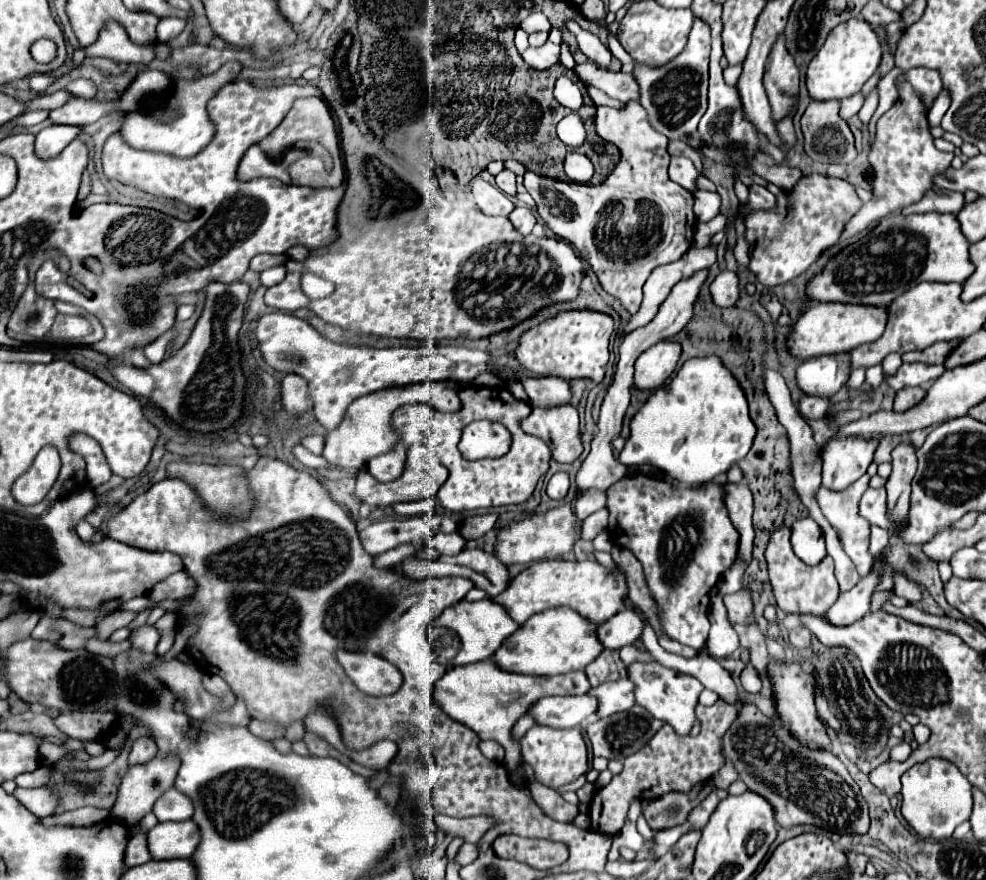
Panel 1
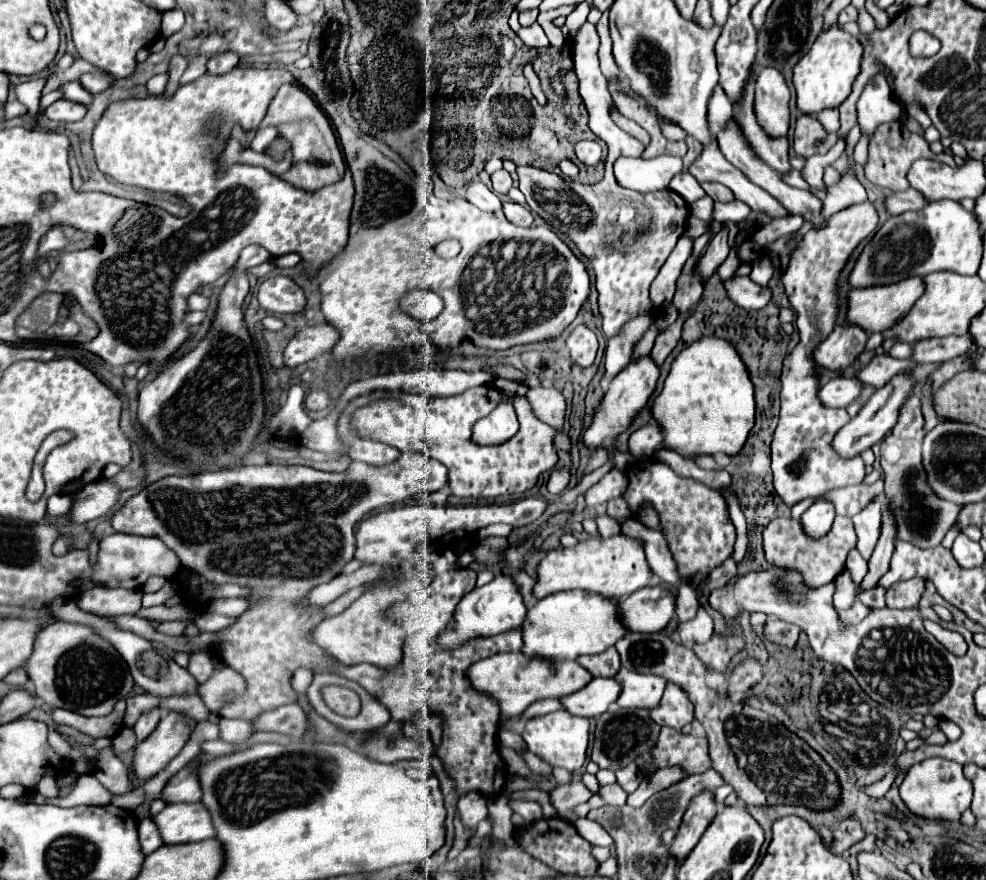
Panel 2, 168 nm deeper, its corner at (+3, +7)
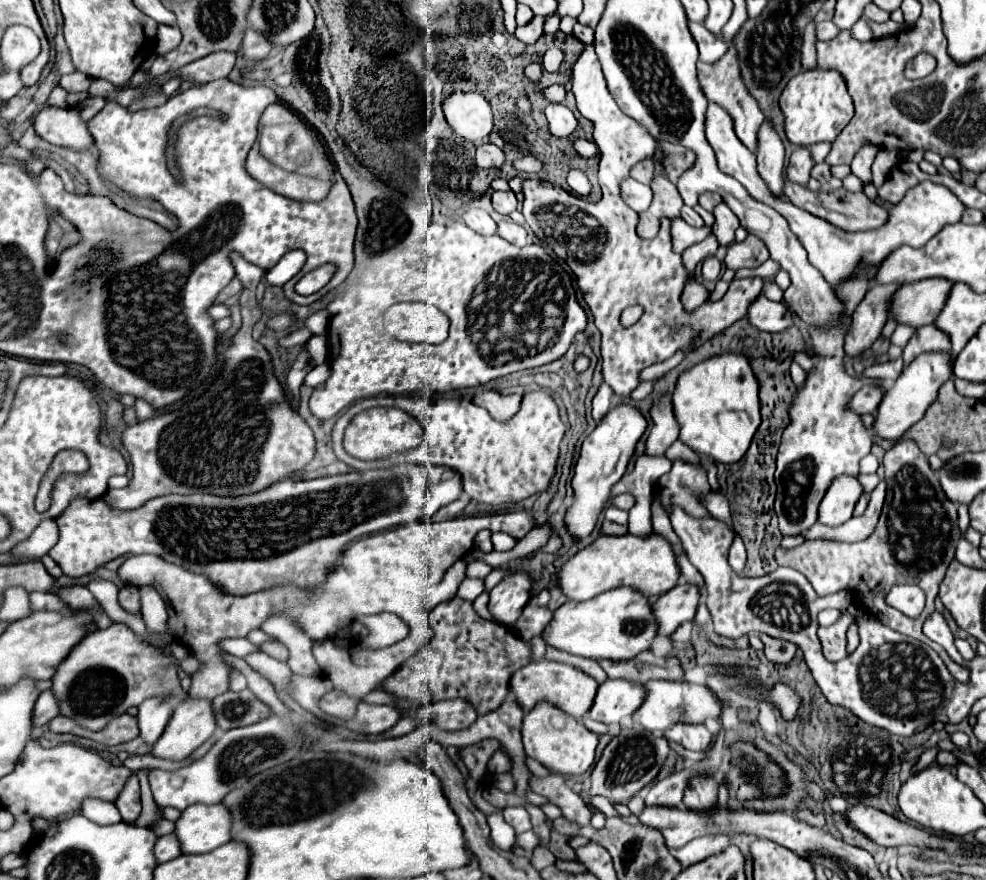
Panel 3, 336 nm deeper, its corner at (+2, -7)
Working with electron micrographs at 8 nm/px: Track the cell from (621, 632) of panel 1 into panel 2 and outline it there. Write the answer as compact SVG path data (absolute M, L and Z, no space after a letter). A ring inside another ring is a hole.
M646 586L620 602L630 632L660 632L676 618L676 596L664 586Z

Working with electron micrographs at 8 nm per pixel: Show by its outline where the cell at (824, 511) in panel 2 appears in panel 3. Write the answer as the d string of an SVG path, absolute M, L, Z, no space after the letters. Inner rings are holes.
M839 476L831 488L827 490L825 498L819 504L819 522L825 526L841 526L853 516L855 502L859 500L863 488L857 478Z

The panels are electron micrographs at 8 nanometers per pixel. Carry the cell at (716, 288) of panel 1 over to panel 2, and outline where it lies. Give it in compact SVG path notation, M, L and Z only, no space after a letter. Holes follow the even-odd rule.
M734 276L726 280L724 286L728 296L732 296L732 302L744 310L762 310L772 300L772 290L768 286L758 286L750 278Z

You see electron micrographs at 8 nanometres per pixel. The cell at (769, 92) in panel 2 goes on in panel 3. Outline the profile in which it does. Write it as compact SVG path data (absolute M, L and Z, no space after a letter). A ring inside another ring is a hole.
M763 120L757 144L757 170L769 184L771 192L783 196L783 170L785 170L785 146L771 120Z

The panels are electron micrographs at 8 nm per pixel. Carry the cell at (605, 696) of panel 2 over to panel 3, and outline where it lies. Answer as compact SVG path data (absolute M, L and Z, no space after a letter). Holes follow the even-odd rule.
M605 680L597 690L595 702L587 716L603 724L619 724L623 718L631 716L643 702L645 688L629 680Z

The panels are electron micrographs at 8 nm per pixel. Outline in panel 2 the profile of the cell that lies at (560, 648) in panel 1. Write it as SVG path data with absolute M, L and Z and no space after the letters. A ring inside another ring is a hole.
M568 590L554 592L548 598L536 602L522 624L524 654L546 660L576 660L580 654L600 654L614 646L628 628L620 620L618 600L604 598L590 590Z

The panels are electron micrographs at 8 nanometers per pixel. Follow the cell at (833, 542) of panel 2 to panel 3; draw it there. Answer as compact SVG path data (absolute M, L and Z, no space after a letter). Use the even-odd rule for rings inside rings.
M901 438L891 450L885 452L883 466L887 480L887 498L879 524L867 540L853 544L835 540L805 540L801 546L791 550L779 546L775 550L775 560L779 566L799 570L819 596L835 594L839 590L851 590L855 600L873 600L873 614L879 620L883 620L883 614L887 612L883 596L891 588L891 584L917 584L927 594L925 612L921 612L917 618L909 618L901 612L891 612L891 624L887 626L929 644L943 658L955 680L969 680L969 670L953 662L939 644L935 644L921 632L925 618L935 610L933 600L939 592L939 582L943 580L949 562L955 558L955 546L959 542L957 506L947 500L939 480L935 478L927 462L927 456L909 438Z

